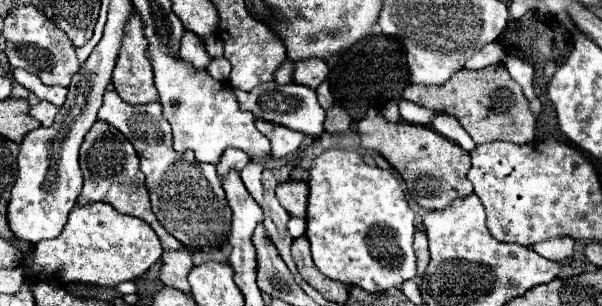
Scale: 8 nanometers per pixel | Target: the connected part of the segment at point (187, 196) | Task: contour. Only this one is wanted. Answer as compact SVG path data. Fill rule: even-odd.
M107 90L99 110L99 120L117 126L135 146L141 160L141 172L147 176L145 184L151 194L153 212L167 232L189 250L219 250L227 242L231 230L231 208L227 204L221 178L213 164L197 162L191 150L185 154L173 150L171 126L161 112L161 104L151 102L147 106L133 106L123 102L115 90Z

